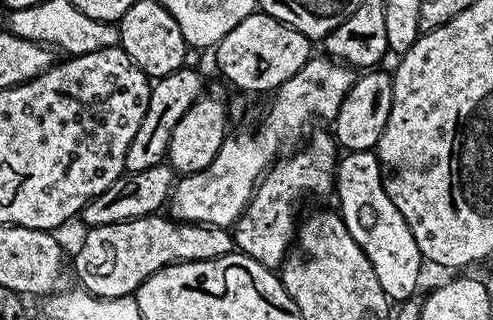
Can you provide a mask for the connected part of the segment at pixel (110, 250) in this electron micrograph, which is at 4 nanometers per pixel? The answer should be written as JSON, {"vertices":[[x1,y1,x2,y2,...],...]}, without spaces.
{"vertices":[[141,216,138,220,89,229,74,256,74,272,82,283,79,285,101,300,134,296,138,287,164,266,179,260,211,260,231,251,232,236,227,229,184,224,163,216]]}

